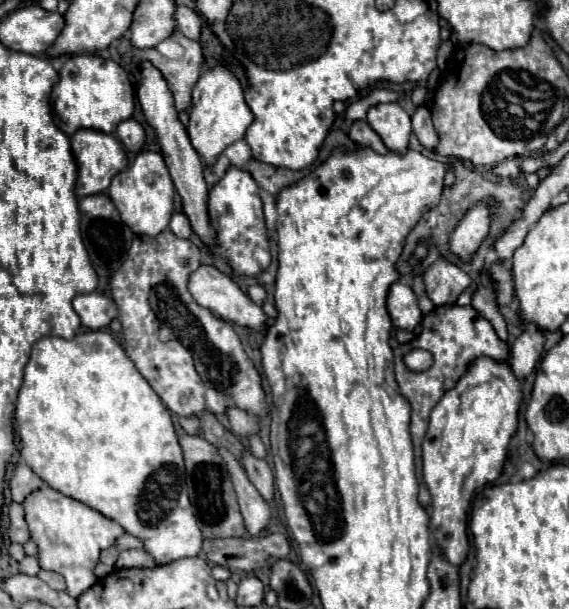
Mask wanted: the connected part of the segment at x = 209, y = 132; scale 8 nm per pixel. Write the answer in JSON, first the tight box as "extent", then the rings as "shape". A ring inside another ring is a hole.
{"extent":[188,65,254,165],"shape":[[[216,65],[210,71],[200,75],[198,83],[192,90],[188,135],[190,135],[192,147],[204,157],[204,161],[208,165],[210,165],[210,161],[216,161],[216,157],[228,145],[232,145],[234,141],[240,141],[246,135],[246,129],[252,121],[254,121],[254,115],[244,99],[244,89],[228,67]]]}

